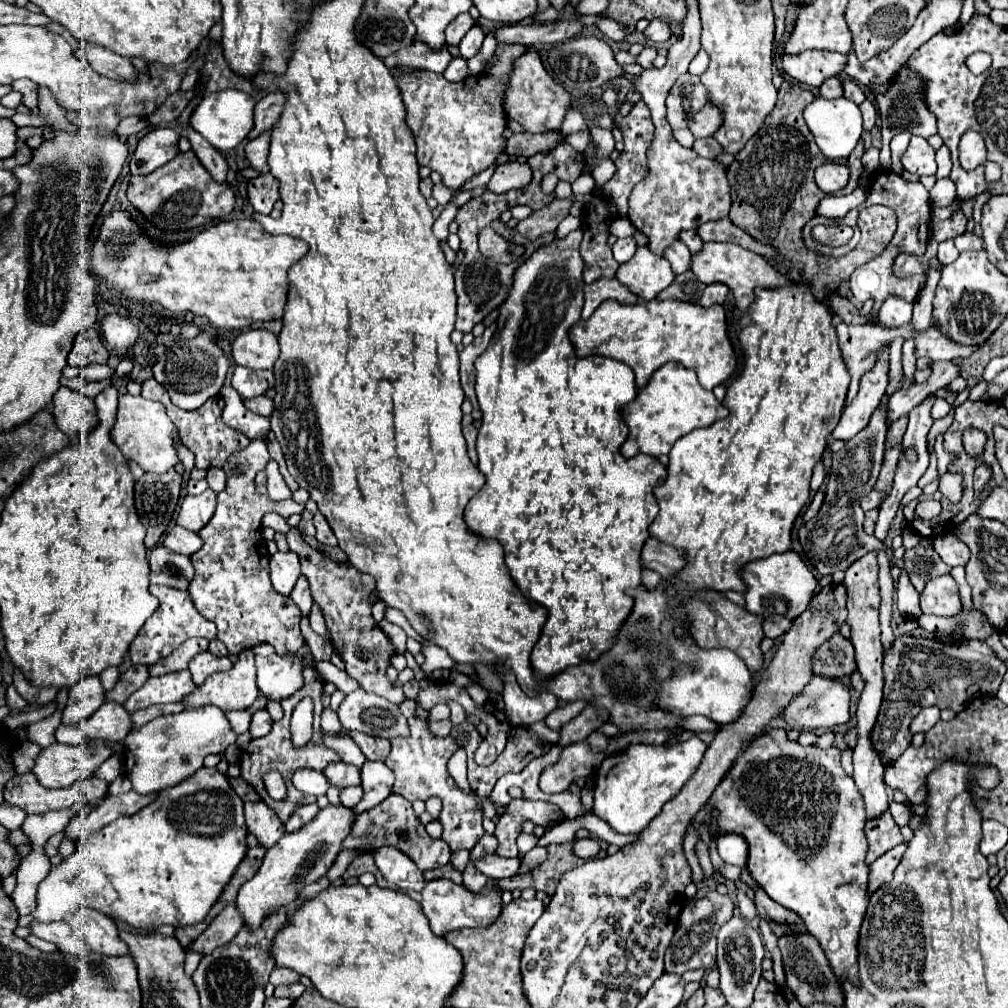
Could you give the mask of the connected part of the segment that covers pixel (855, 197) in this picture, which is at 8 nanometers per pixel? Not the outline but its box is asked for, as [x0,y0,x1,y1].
[817,188,867,218]

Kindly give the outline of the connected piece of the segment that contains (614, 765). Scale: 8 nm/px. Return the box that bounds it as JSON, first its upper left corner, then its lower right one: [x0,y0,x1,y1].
[593,736,707,834]

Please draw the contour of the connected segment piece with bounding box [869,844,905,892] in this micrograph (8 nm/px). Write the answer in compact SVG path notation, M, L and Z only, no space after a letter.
M899 844L895 846L893 850L889 850L887 854L883 854L881 858L877 858L869 868L869 892L875 892L877 888L881 888L883 884L891 882L893 878L893 870L897 868L897 864L901 862L901 856L903 856L903 850L905 850L905 844Z

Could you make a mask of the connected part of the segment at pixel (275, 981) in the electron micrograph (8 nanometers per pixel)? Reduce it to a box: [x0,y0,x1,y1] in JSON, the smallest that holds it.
[271,968,299,986]

